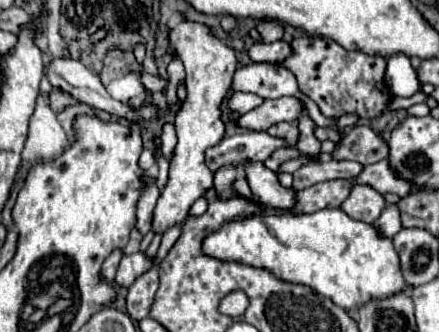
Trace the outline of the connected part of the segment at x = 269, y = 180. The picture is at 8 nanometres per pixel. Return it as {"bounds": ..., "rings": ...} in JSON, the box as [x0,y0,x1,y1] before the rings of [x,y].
{"bounds":[244,163,296,209],"rings":[[[246,163],[244,171],[254,193],[254,203],[270,209],[292,209],[296,205],[296,191],[282,187],[276,173],[262,163]]]}

